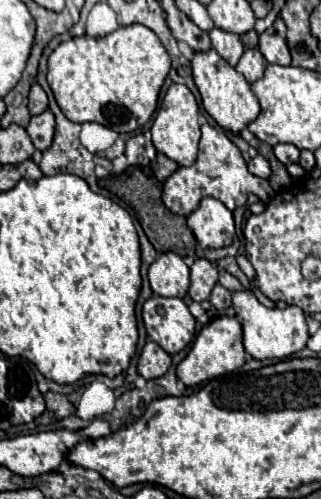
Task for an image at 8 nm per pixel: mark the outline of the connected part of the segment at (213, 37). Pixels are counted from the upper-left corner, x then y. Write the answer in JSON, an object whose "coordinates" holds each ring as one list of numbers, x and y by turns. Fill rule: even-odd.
{"coordinates":[[210,29,208,31,212,47,218,51,220,57,224,57,230,65,238,65,238,59,244,53,244,45,240,41,240,35,236,33,228,33,224,29]]}

